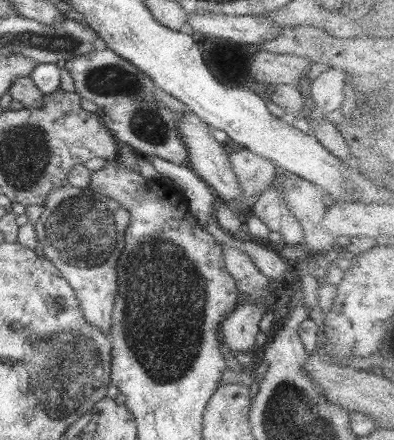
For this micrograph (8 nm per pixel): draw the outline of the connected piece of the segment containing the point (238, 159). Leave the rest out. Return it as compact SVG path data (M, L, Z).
M242 147L234 151L228 150L228 160L240 187L236 208L231 209L244 222L258 195L264 194L275 183L277 168L269 160Z

